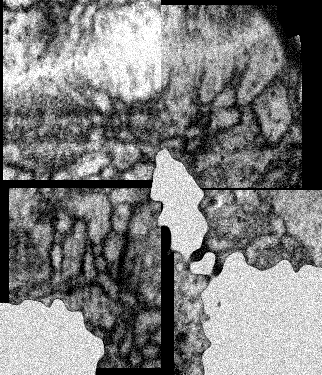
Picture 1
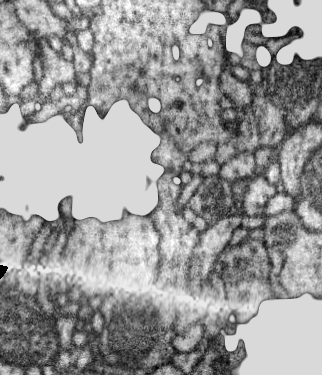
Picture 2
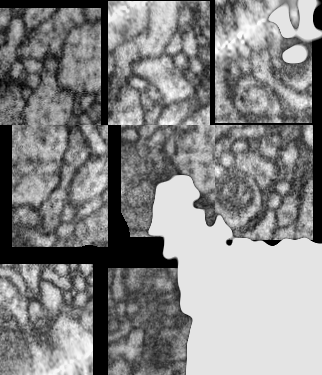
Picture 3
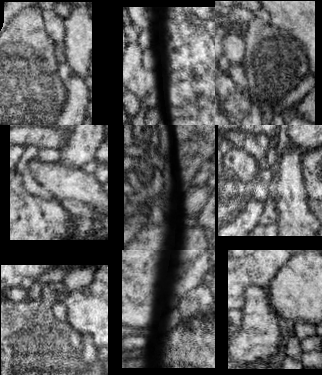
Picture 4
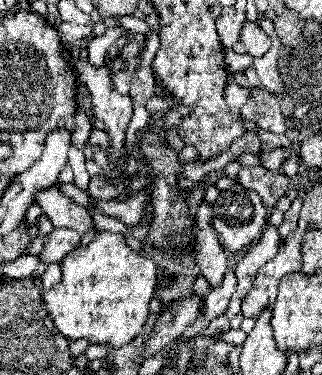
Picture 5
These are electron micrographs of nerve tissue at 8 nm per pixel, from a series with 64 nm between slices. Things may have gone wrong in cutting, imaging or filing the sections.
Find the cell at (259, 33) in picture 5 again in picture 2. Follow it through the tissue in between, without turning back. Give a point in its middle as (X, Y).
(251, 57)

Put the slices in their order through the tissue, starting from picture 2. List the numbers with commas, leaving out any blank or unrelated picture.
2, 1, 4, 3, 5

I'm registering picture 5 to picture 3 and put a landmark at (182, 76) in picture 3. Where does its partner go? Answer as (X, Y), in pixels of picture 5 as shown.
(73, 202)

